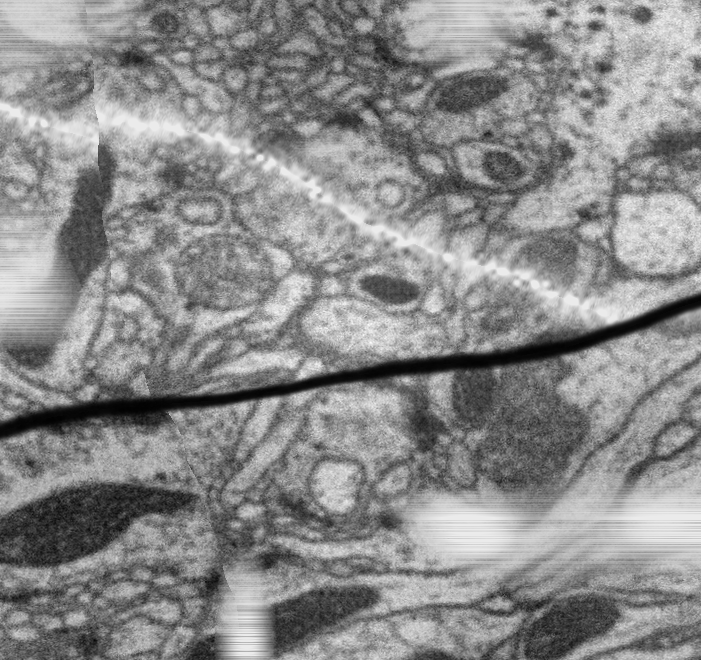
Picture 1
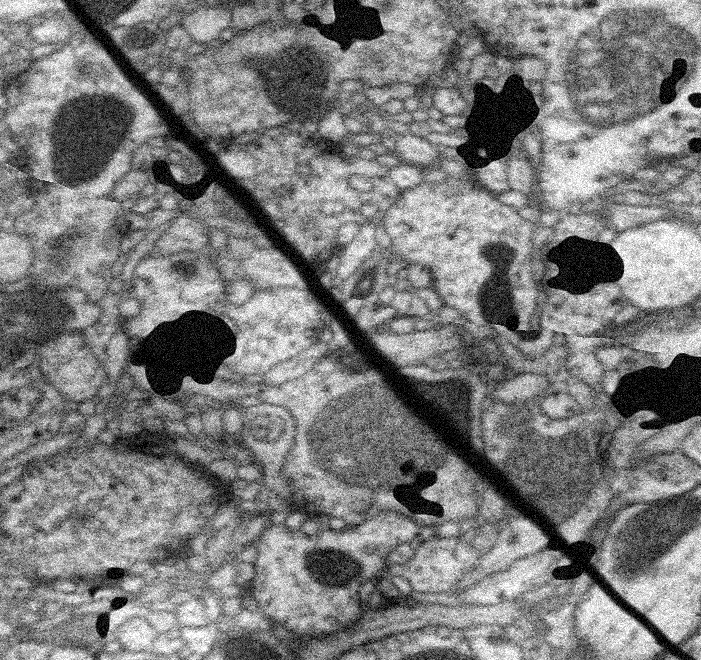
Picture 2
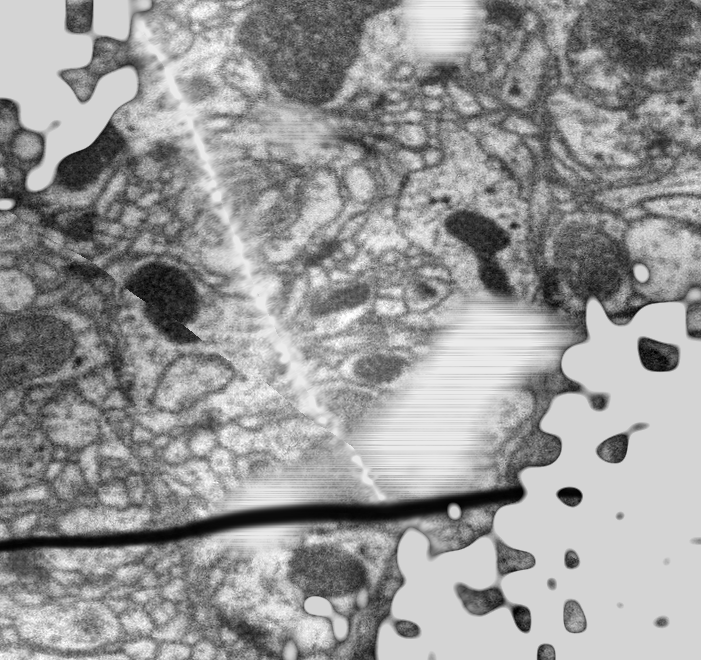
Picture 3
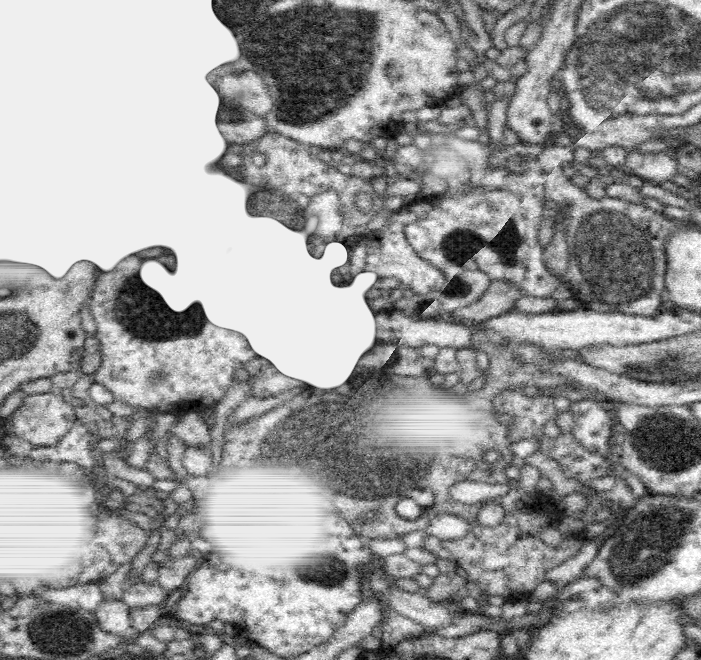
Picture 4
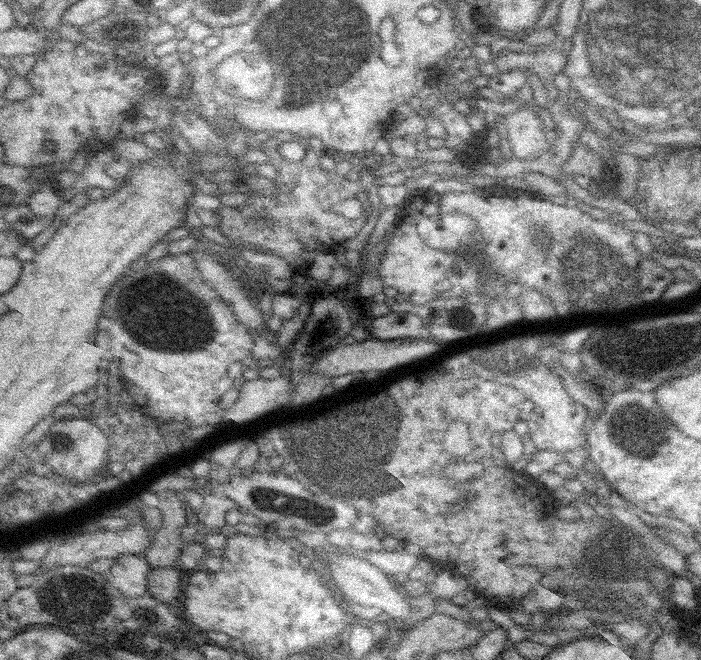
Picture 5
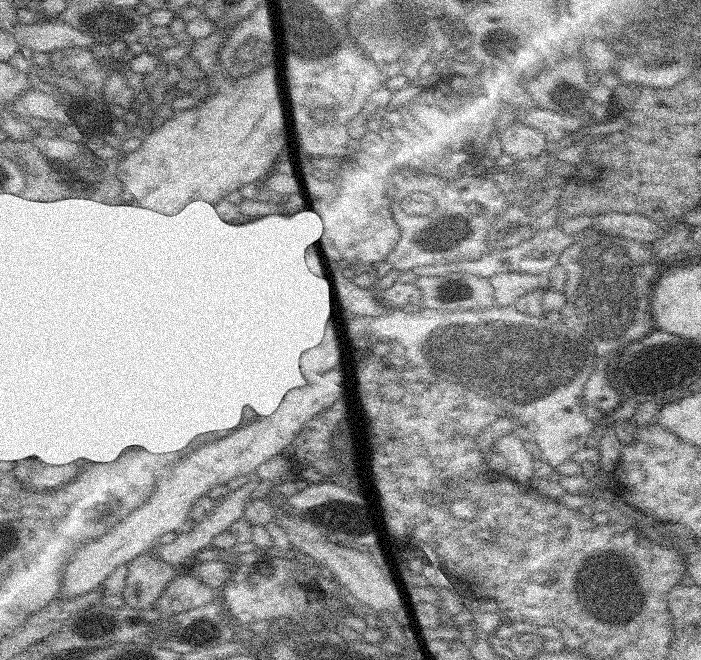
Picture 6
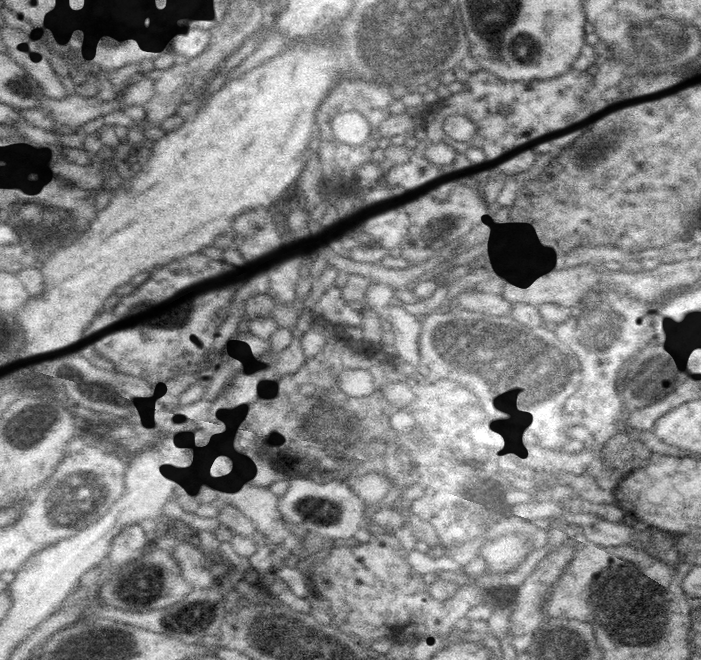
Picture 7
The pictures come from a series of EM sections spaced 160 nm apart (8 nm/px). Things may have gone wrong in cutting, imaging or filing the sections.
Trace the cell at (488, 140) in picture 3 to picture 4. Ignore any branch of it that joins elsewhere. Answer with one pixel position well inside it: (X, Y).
(616, 249)

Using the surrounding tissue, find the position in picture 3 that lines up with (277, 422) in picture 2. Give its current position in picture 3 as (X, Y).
(271, 466)

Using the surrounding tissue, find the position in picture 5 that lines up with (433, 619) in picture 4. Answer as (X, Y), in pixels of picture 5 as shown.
(429, 622)

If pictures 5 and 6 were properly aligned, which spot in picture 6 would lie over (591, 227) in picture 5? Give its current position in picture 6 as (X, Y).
(591, 199)

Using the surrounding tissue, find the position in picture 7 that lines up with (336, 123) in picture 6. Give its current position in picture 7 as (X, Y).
(366, 134)

